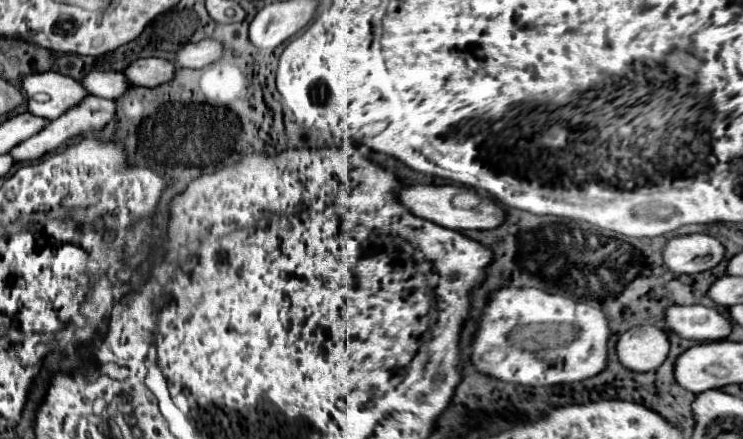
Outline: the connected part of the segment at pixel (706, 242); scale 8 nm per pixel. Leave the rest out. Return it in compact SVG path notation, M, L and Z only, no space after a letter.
M711 235L673 237L663 251L665 265L675 273L701 273L725 259L725 247Z

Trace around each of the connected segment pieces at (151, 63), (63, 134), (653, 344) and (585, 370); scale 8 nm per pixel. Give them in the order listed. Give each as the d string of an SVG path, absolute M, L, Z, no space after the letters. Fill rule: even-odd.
M151 57L151 59L137 59L123 73L127 75L127 79L133 85L157 87L157 85L163 85L165 81L173 79L177 73L177 67L167 59Z
M87 97L83 99L77 107L69 109L65 115L53 119L41 133L33 135L31 139L23 141L21 145L13 147L11 149L11 155L15 157L15 161L35 161L35 159L41 159L43 155L63 147L65 143L69 143L73 137L81 135L81 133L87 133L87 131L101 131L105 129L113 119L115 119L115 111L117 111L117 103L115 99L101 99L101 97Z
M637 325L625 331L617 341L619 361L631 371L653 371L669 353L669 337L653 325Z
M503 287L493 291L475 341L479 341L479 347L473 345L471 357L483 351L483 361L487 361L475 367L493 379L531 387L577 383L607 367L609 321L605 321L601 309L575 303L563 295L551 295L541 289Z

